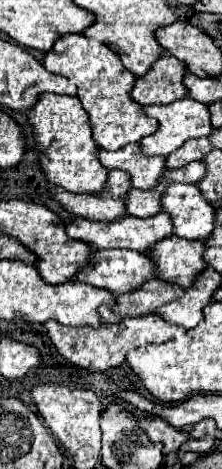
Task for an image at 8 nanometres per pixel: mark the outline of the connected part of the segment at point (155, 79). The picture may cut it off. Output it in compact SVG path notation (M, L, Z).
M162 55L148 75L138 77L132 89L132 97L140 105L172 103L176 99L182 99L188 95L184 75L186 65L180 59L176 59L174 55Z

